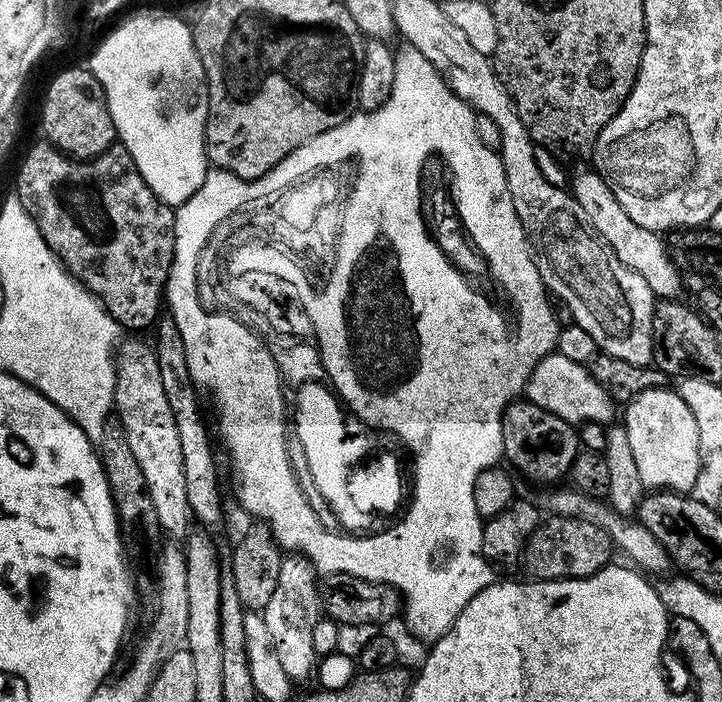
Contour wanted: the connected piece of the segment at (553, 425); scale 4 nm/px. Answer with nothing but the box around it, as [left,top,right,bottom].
[502,398,581,484]

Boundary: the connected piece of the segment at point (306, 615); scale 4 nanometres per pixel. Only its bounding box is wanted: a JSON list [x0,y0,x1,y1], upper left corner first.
[262,554,322,682]

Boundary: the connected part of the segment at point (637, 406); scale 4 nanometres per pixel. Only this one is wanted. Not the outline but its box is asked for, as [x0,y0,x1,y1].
[622,387,700,493]

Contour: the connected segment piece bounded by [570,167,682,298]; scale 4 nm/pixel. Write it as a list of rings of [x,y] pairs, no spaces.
[[[591,167],[584,168],[570,183],[570,191],[573,198],[586,210],[586,218],[590,218],[590,226],[598,230],[598,234],[614,250],[618,262],[630,270],[637,272],[650,286],[653,296],[657,298],[676,298],[682,292],[682,281],[676,264],[672,261],[672,255],[668,252],[665,237],[659,232],[651,232],[646,226],[638,226],[626,210],[614,198],[610,186]]]

